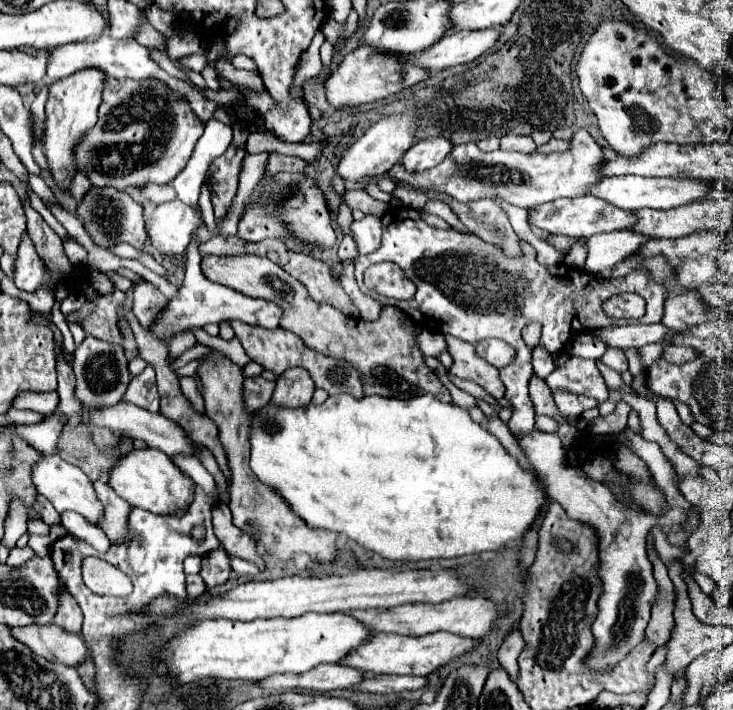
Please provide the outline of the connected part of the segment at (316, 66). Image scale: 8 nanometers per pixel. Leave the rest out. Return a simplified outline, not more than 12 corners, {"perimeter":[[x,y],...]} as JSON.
{"perimeter":[[325,35],[313,37],[313,45],[303,53],[303,67],[295,77],[295,89],[323,71],[319,47]]}

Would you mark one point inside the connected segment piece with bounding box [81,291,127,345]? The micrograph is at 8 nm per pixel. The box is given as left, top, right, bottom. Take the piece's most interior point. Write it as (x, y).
(104, 323)

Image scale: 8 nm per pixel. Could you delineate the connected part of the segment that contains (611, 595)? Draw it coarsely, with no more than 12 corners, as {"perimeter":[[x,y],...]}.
{"perimeter":[[561,439],[517,445],[549,497],[597,535],[599,613],[585,667],[613,671],[643,641],[657,595],[657,519],[565,463]]}

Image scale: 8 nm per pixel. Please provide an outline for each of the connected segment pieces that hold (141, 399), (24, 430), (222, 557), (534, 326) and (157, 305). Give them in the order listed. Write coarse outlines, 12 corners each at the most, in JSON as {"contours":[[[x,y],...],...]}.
{"contours":[[[151,365],[131,379],[123,403],[157,413],[160,397]],[[53,413],[37,425],[17,425],[31,447],[57,455],[63,417]],[[215,549],[203,557],[201,577],[207,589],[229,579],[227,553]],[[531,322],[523,329],[522,337],[529,347],[539,343],[541,328]],[[135,285],[133,315],[151,331],[167,299],[157,287]]]}

